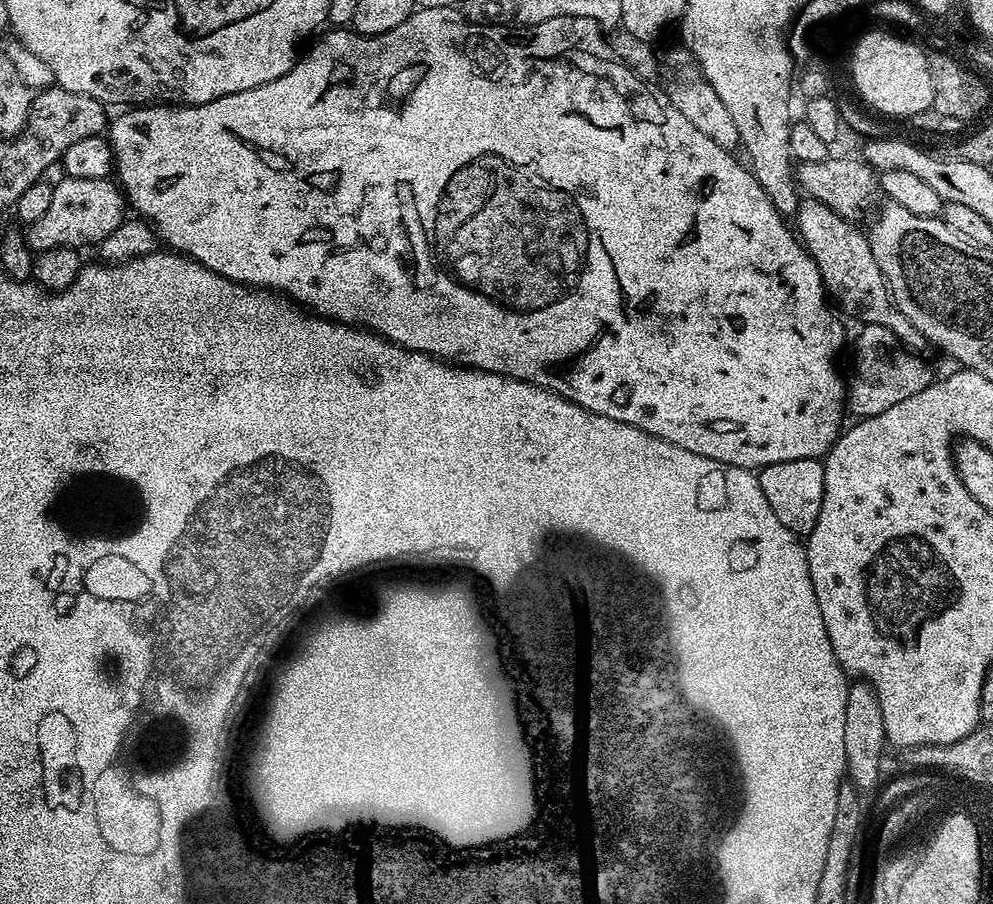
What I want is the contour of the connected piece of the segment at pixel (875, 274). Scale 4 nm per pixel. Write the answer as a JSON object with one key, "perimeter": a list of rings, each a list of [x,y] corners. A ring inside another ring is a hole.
{"perimeter":[[[804,198],[796,210],[794,224],[804,249],[812,255],[812,260],[822,274],[825,293],[835,303],[836,300],[840,303],[839,311],[845,317],[853,316],[860,320],[861,325],[886,326],[886,330],[894,333],[907,348],[917,354],[929,347],[927,338],[918,334],[918,330],[910,326],[910,318],[906,318],[906,314],[896,308],[896,303],[888,294],[888,283],[884,280],[882,270],[878,270],[878,262],[874,262],[868,237],[856,229],[857,225],[853,221],[834,214],[834,210],[822,202]]]}

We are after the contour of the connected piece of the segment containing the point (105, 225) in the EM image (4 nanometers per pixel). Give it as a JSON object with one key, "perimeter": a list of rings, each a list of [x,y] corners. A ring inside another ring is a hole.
{"perimeter":[[[64,176],[52,184],[50,208],[36,223],[27,225],[26,239],[33,253],[51,248],[83,249],[83,244],[98,246],[110,230],[118,230],[126,218],[126,201],[123,191],[111,179],[74,178]],[[125,208],[125,212],[124,212]]]}

